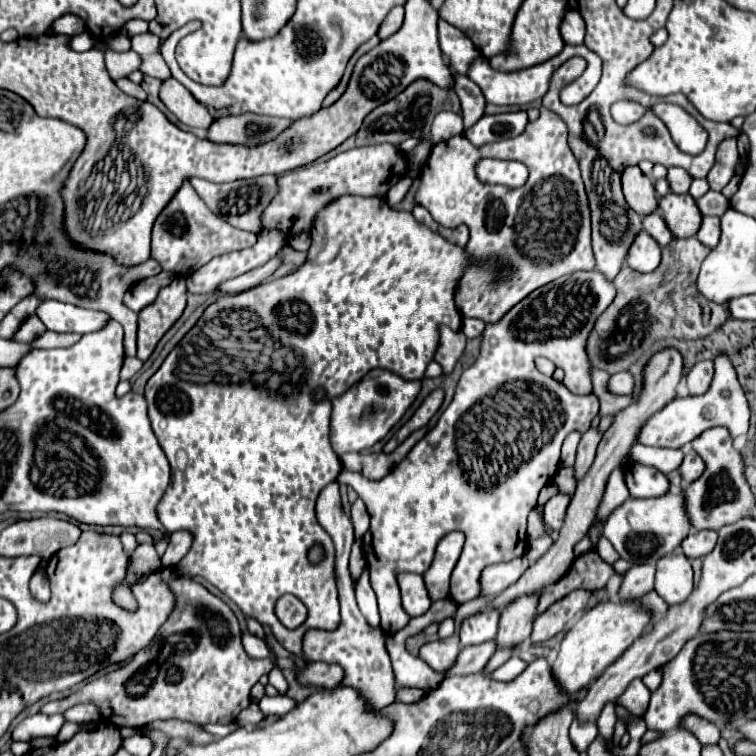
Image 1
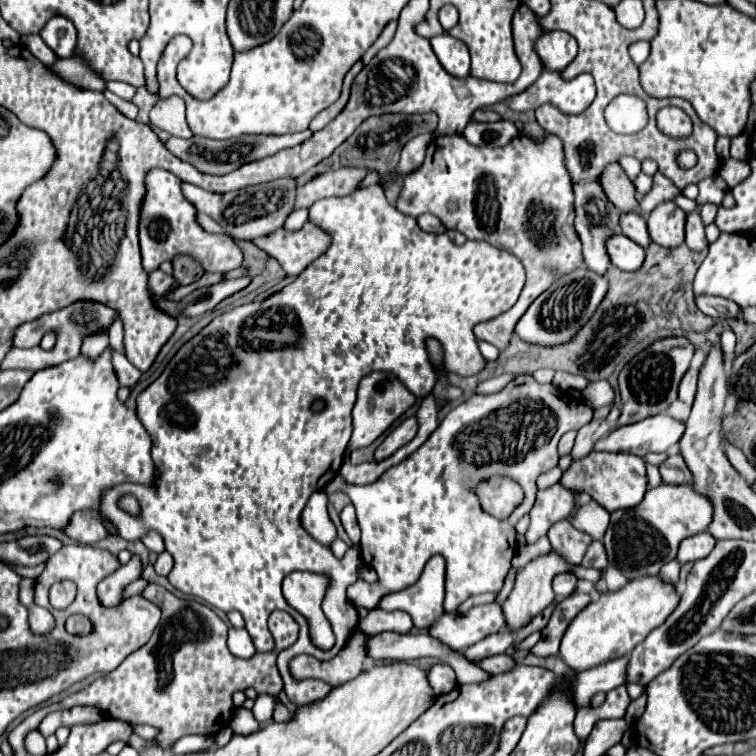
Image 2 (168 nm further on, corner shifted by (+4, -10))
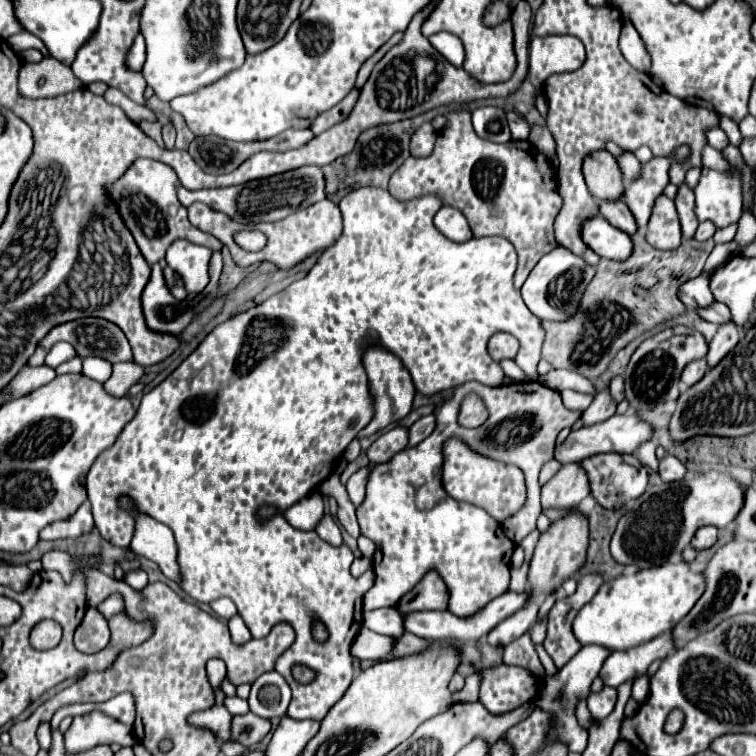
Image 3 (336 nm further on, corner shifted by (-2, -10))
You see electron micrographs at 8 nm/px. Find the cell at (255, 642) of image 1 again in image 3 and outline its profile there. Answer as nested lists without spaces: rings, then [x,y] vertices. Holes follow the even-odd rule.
[[[234,614],[234,616],[228,620],[228,628],[230,628],[232,640],[234,640],[236,644],[244,644],[244,642],[248,642],[248,640],[252,638],[250,632],[248,632],[248,628],[246,628],[246,624],[244,624],[244,620],[240,618],[240,614]]]

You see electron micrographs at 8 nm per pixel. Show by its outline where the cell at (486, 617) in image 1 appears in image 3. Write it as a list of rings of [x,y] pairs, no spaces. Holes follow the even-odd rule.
[[[504,592],[502,596],[494,598],[486,608],[482,608],[478,614],[470,616],[470,618],[458,618],[454,616],[450,610],[444,612],[410,612],[404,614],[404,630],[412,632],[424,640],[456,640],[456,642],[476,642],[480,638],[484,638],[496,624],[500,624],[504,618],[508,618],[510,614],[514,614],[516,610],[520,610],[526,602],[530,600],[530,592]]]

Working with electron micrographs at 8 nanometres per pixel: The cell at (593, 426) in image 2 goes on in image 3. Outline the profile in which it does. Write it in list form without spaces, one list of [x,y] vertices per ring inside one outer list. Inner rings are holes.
[[[604,388],[604,390],[596,392],[592,404],[582,412],[582,420],[586,426],[590,426],[596,422],[608,420],[610,416],[614,416],[614,412],[616,412],[616,400],[612,400],[610,390]]]

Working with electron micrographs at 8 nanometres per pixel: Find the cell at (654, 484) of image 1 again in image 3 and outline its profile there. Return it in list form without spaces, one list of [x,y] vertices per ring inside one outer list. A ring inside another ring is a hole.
[[[596,454],[580,462],[590,478],[590,490],[596,502],[608,510],[622,508],[626,502],[636,500],[648,486],[648,470],[634,454]]]

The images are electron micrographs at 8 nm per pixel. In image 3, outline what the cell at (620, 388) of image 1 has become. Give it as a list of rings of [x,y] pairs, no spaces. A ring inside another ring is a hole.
[[[550,370],[548,374],[540,376],[540,382],[556,392],[562,392],[566,388],[576,390],[576,392],[588,392],[588,394],[596,394],[592,382],[572,370]]]

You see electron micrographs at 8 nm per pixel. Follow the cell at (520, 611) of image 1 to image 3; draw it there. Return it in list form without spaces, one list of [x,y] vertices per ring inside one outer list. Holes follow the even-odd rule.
[[[572,508],[564,518],[554,520],[550,528],[544,534],[540,534],[528,572],[528,586],[532,590],[532,598],[538,594],[550,594],[558,590],[560,584],[566,578],[570,578],[572,572],[580,570],[586,560],[586,548],[588,548],[588,518],[578,508]]]

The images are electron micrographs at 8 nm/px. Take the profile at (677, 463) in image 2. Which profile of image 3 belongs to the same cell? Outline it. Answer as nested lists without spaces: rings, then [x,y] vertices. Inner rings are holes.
[[[666,454],[666,456],[660,460],[658,474],[660,474],[662,482],[676,482],[676,480],[682,480],[682,478],[684,478],[686,466],[684,466],[676,456]]]

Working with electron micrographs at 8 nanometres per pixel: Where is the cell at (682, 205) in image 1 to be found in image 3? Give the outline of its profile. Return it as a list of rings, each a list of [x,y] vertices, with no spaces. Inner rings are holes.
[[[660,196],[656,198],[656,204],[652,208],[652,216],[648,222],[646,232],[648,244],[660,250],[672,250],[680,246],[682,232],[680,232],[680,220],[676,216],[676,206],[670,198]]]

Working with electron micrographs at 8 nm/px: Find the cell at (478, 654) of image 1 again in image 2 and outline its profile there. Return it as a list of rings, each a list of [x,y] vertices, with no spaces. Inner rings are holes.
[[[498,632],[498,634],[492,634],[484,640],[480,640],[478,644],[470,646],[464,650],[464,656],[470,660],[470,662],[478,662],[482,658],[490,658],[494,654],[504,654],[504,650],[514,642],[514,634],[512,632]]]

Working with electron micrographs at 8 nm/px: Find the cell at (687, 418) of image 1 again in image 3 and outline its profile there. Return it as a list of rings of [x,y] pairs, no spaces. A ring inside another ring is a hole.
[[[634,412],[614,414],[612,418],[604,420],[602,424],[592,424],[592,426],[582,426],[580,430],[572,430],[562,444],[556,444],[554,460],[558,460],[560,464],[568,464],[568,462],[580,462],[588,456],[596,456],[602,452],[632,454],[644,440],[650,440],[650,438],[652,438],[650,424],[640,420]]]

